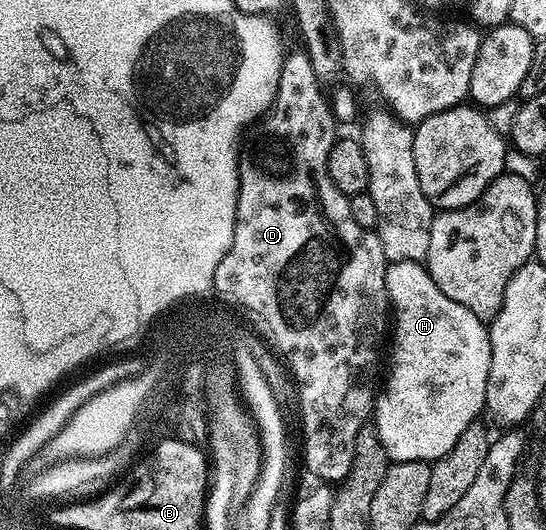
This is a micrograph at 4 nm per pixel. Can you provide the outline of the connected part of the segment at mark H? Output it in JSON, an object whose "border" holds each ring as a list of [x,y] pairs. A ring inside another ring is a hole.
{"border":[[[396,260],[387,263],[386,295],[389,307],[392,309],[394,345],[390,348],[390,377],[387,378],[386,385],[383,388],[381,385],[380,391],[377,393],[372,413],[372,425],[391,461],[425,460],[433,462],[444,454],[448,454],[448,450],[452,450],[452,446],[456,446],[456,438],[460,438],[460,434],[464,434],[464,430],[468,430],[468,426],[472,426],[483,415],[486,407],[486,391],[488,390],[489,363],[492,362],[490,334],[487,325],[480,318],[476,318],[476,314],[472,314],[472,310],[464,310],[464,306],[460,306],[460,302],[452,302],[452,298],[448,298],[444,294],[444,290],[440,290],[440,286],[436,286],[436,282],[432,282],[425,263],[416,260]]]}

